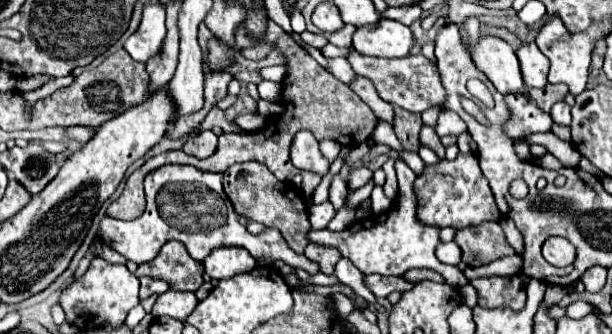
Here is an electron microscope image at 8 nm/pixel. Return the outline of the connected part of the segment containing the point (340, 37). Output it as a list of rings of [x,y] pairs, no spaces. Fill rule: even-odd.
[[[344,24],[340,30],[336,30],[336,32],[332,32],[330,36],[328,36],[328,40],[332,42],[332,44],[336,44],[336,46],[342,46],[342,48],[350,48],[352,46],[352,34],[354,34],[354,26],[350,26],[350,24]]]

